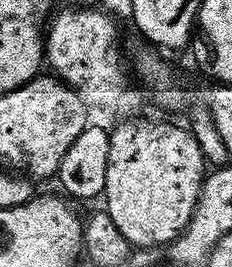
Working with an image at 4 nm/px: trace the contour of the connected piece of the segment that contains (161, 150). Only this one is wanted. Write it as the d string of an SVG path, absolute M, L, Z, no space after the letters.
M136 116L131 120L124 120L121 126L111 127L110 130L110 164L106 168L106 188L104 189L102 198L106 203L106 209L110 220L114 220L114 224L118 224L118 228L122 232L122 236L133 247L136 248L160 248L170 243L180 235L186 228L186 224L190 220L190 216L196 207L196 201L200 195L200 190L204 187L204 179L206 177L206 169L204 170L204 150L200 147L200 142L188 130L183 130L180 126L171 126L168 122L147 122L144 116Z

